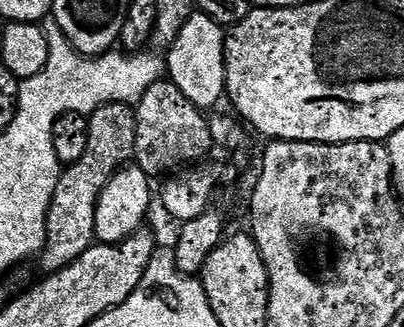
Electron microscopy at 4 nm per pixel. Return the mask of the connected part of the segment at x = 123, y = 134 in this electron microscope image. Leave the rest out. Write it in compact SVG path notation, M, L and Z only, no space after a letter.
M107 103L88 115L86 153L76 163L61 170L58 189L48 210L48 236L38 260L45 272L60 271L70 265L96 239L96 206L98 197L114 172L133 162L136 153L136 113L127 103Z

